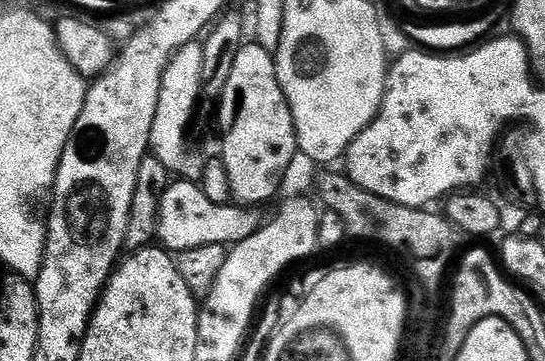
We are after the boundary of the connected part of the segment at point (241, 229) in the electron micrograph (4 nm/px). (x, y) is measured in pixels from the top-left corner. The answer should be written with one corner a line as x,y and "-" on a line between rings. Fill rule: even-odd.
175,181
168,186
161,201
157,239
166,250
172,253
195,250
207,245
234,245
253,237
263,226
264,216
258,215
251,205
236,205
234,202
217,205
205,197
198,182

